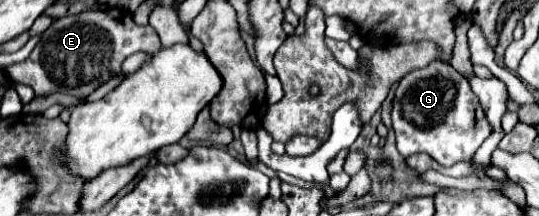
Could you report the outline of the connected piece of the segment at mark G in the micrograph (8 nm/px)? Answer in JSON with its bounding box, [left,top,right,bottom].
[392,61,492,167]

